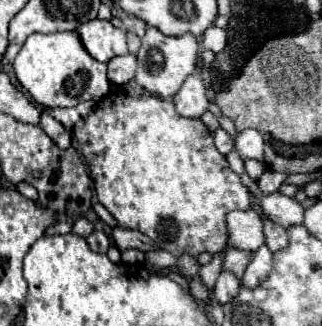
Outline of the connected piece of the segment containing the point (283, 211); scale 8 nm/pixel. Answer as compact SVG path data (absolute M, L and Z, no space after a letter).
M236 151L228 153L226 159L228 159L228 163L230 163L230 169L240 175L242 183L244 183L244 185L248 187L248 191L258 199L264 215L266 215L270 221L274 221L274 223L278 223L278 225L282 225L282 227L290 227L290 225L302 223L302 219L304 219L304 207L302 207L296 199L286 197L286 195L282 195L282 193L268 193L268 195L264 195L264 193L260 191L258 183L246 175L246 171L244 171L244 167L242 167L242 159L238 157Z

